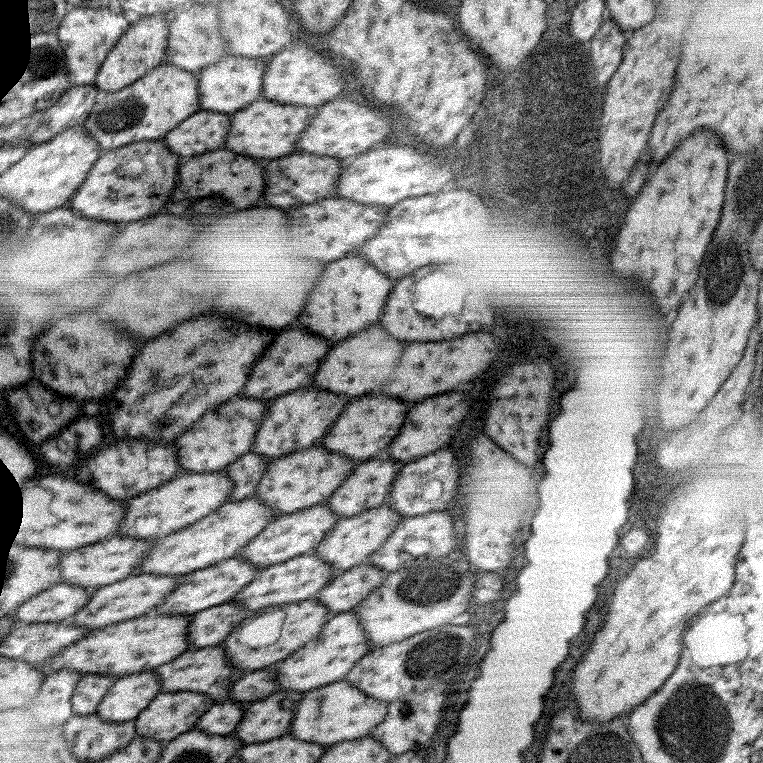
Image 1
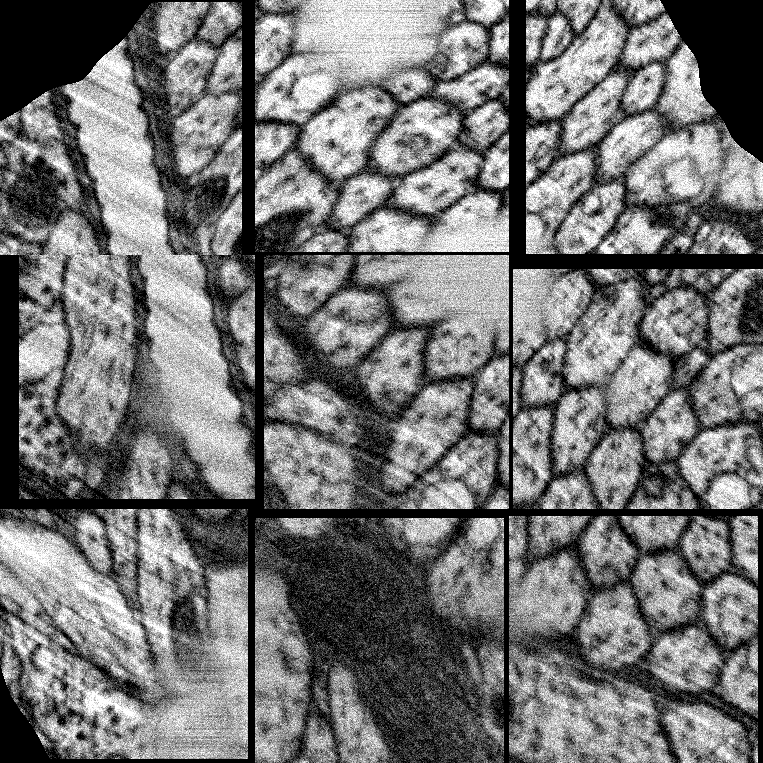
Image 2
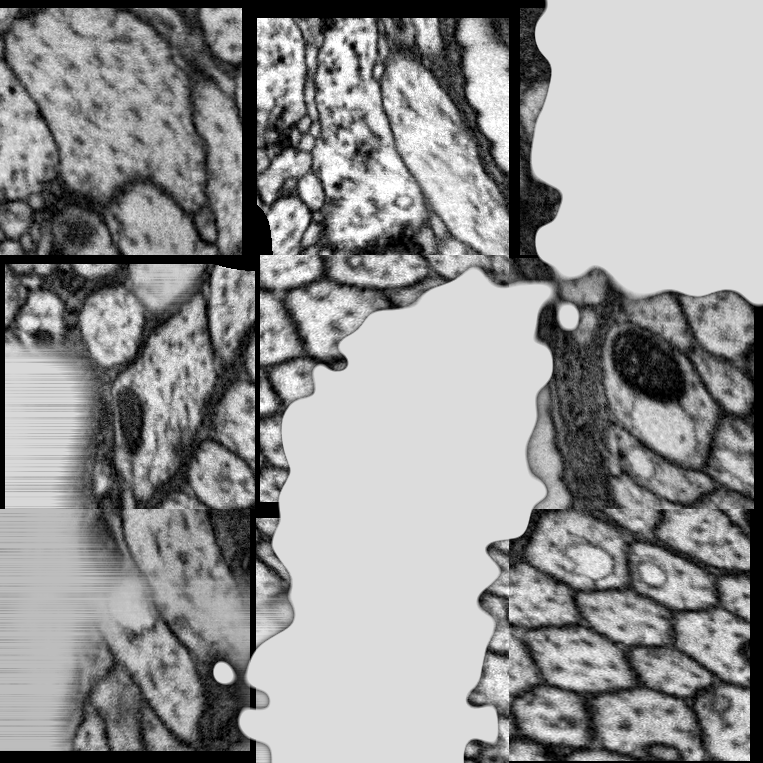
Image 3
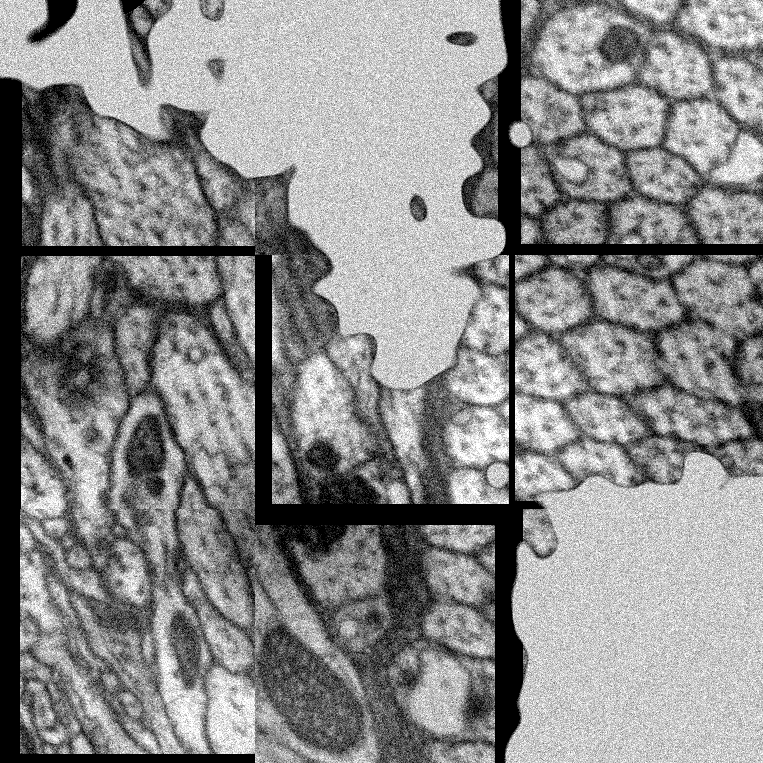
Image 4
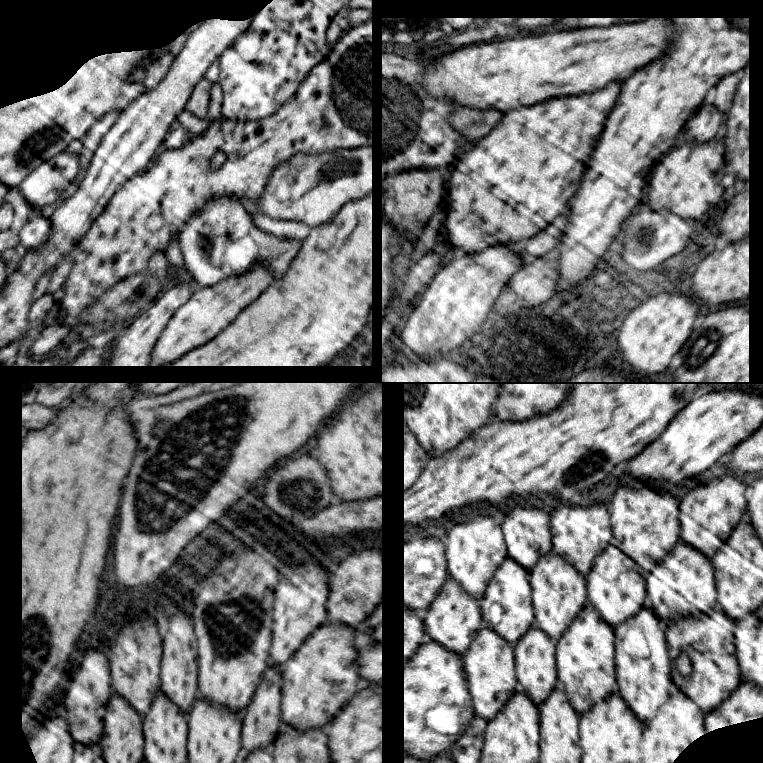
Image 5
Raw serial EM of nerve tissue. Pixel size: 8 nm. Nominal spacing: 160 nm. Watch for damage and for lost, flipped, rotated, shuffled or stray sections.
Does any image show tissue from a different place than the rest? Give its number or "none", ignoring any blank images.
none

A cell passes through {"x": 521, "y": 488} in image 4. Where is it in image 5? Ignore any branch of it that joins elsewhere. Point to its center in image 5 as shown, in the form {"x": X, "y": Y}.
{"x": 453, "y": 619}

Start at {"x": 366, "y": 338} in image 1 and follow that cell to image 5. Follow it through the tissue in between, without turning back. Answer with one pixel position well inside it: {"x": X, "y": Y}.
{"x": 506, "y": 602}

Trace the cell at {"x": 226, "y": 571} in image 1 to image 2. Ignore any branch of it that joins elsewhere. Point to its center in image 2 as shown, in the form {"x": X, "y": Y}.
{"x": 530, "y": 155}

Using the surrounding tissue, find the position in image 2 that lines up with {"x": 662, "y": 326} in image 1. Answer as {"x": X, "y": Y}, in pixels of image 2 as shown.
{"x": 222, "y": 606}

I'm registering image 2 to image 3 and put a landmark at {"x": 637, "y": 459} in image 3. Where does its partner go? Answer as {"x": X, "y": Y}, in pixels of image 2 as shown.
{"x": 232, "y": 170}

